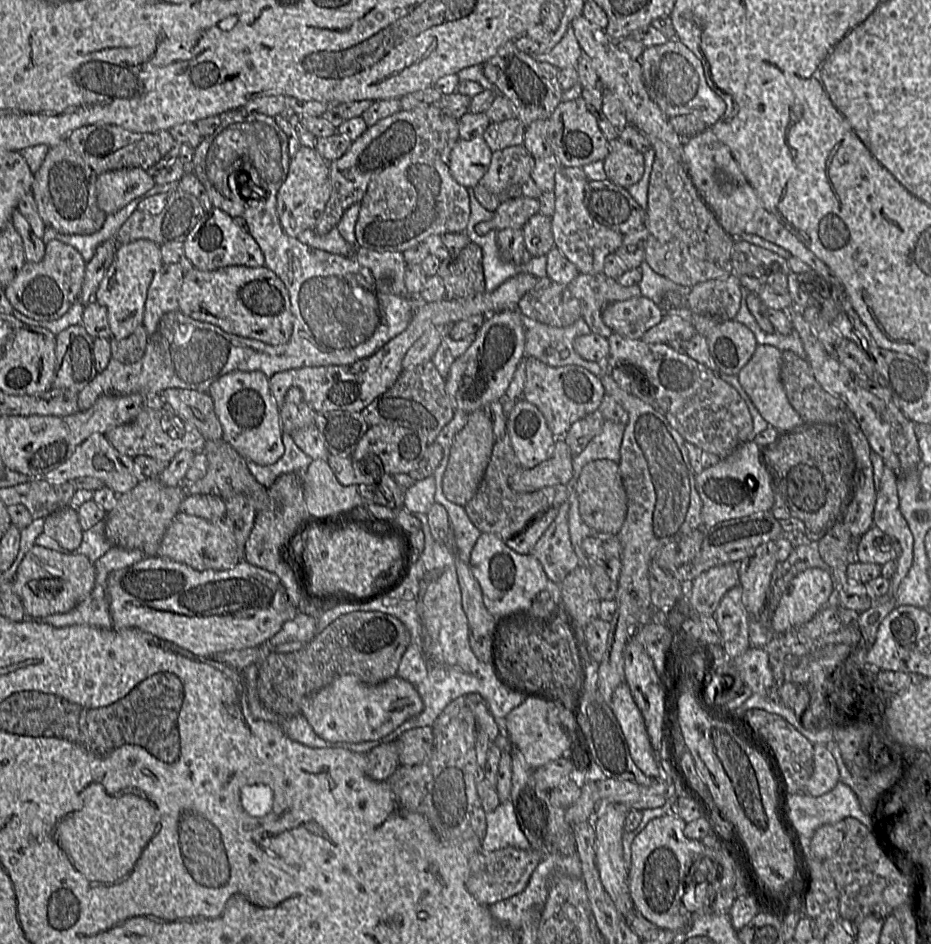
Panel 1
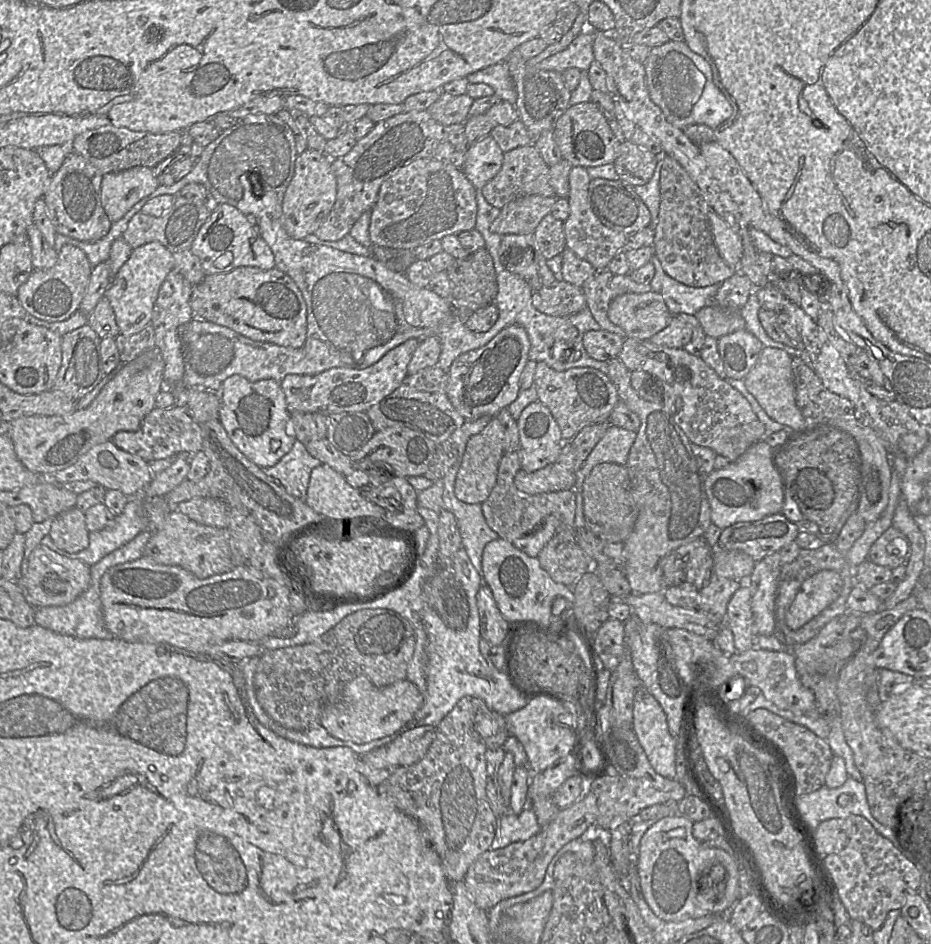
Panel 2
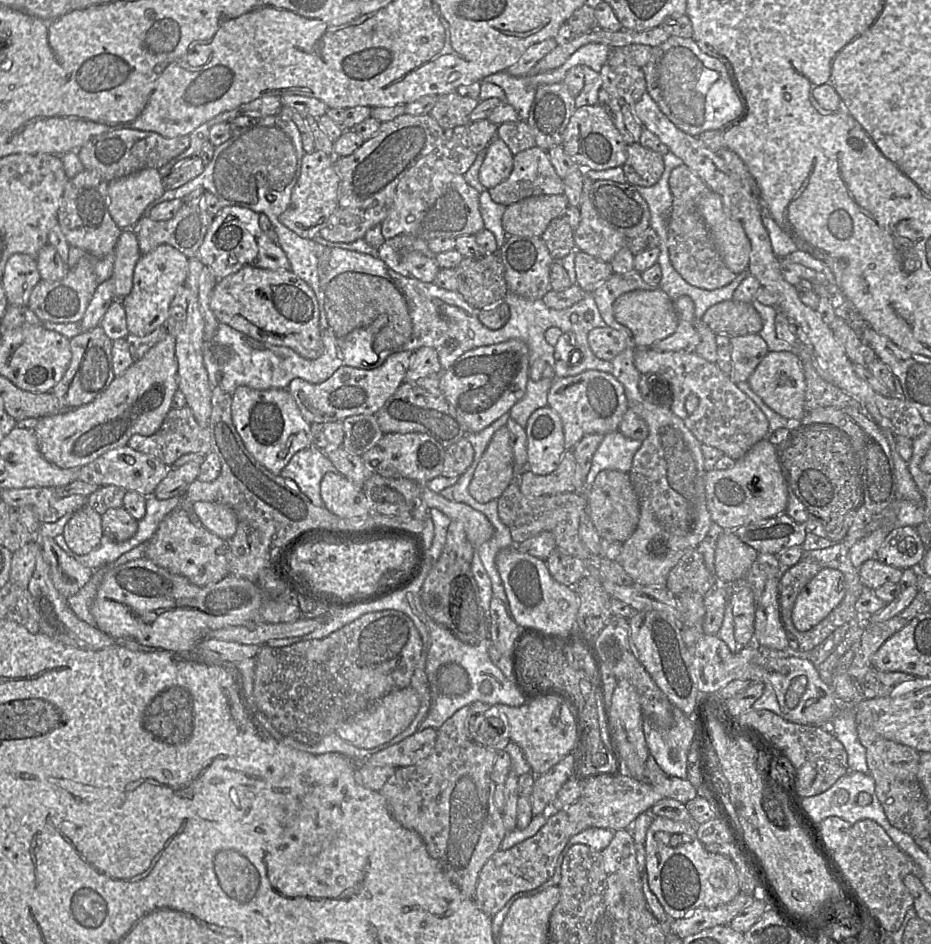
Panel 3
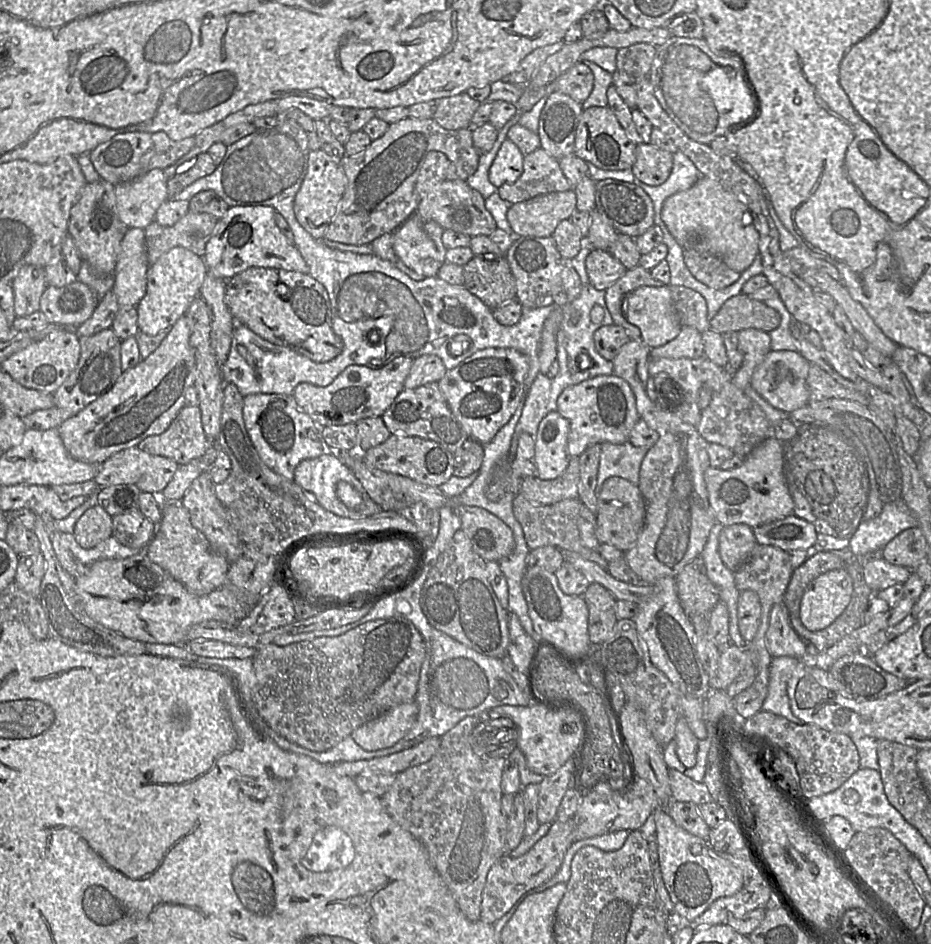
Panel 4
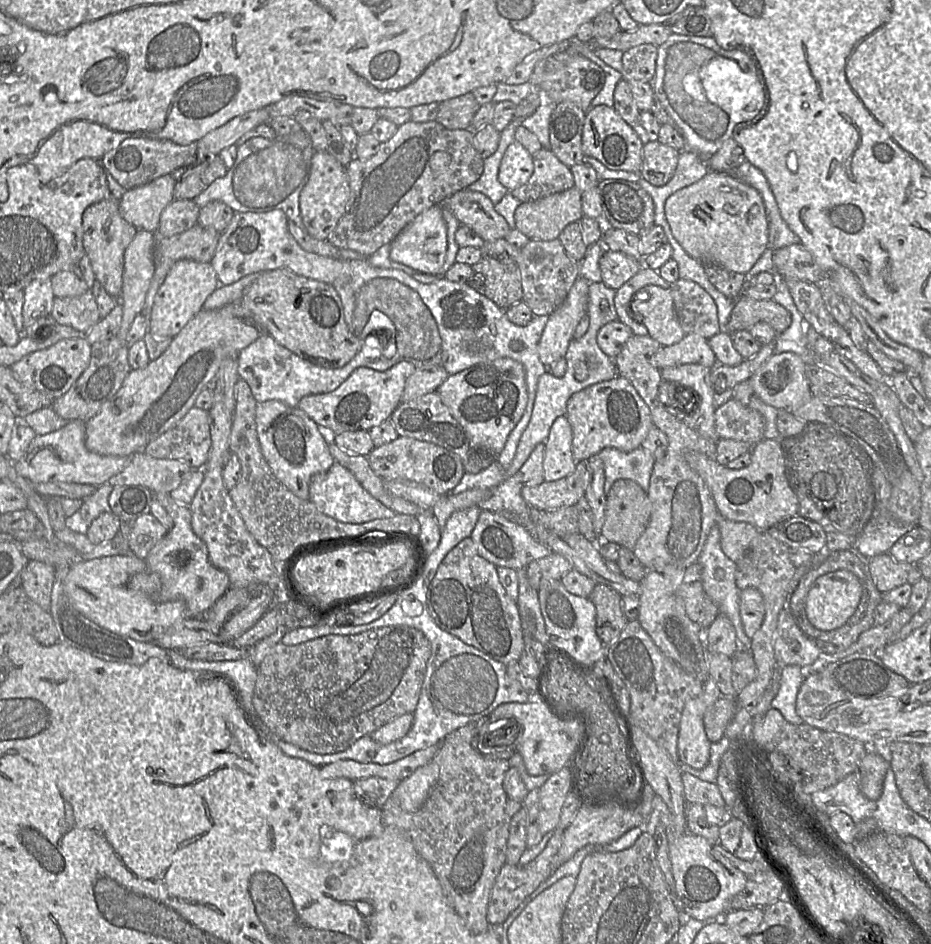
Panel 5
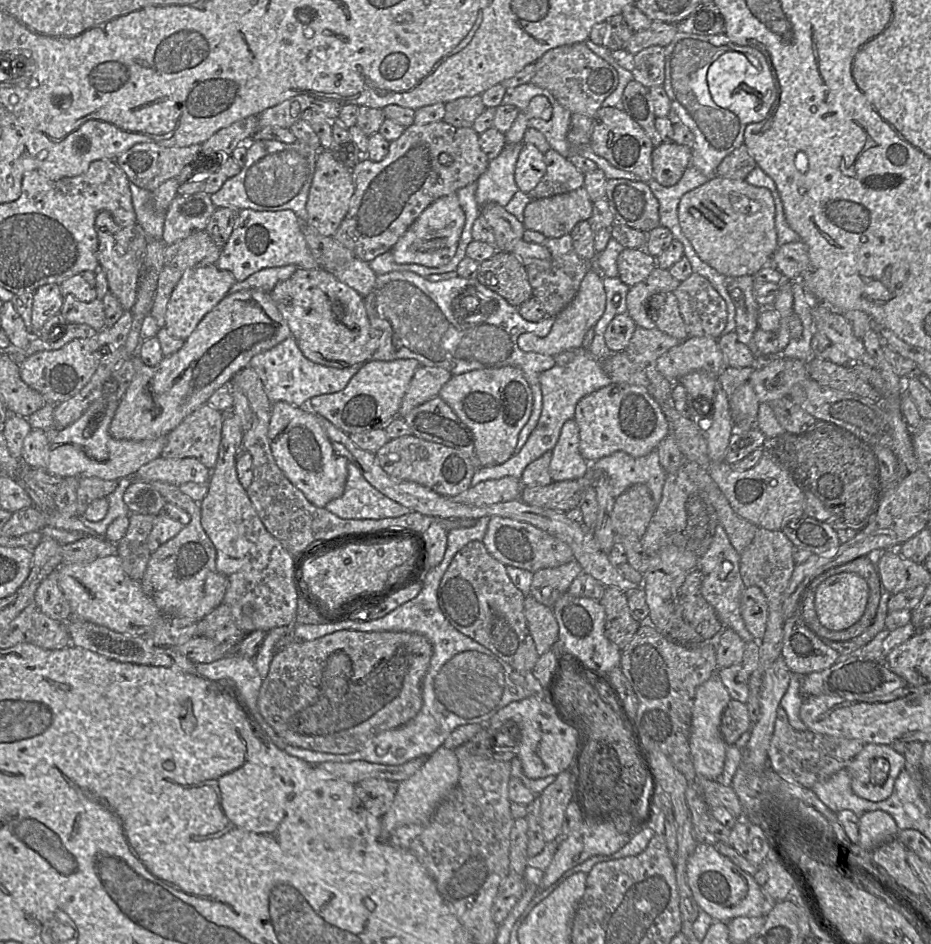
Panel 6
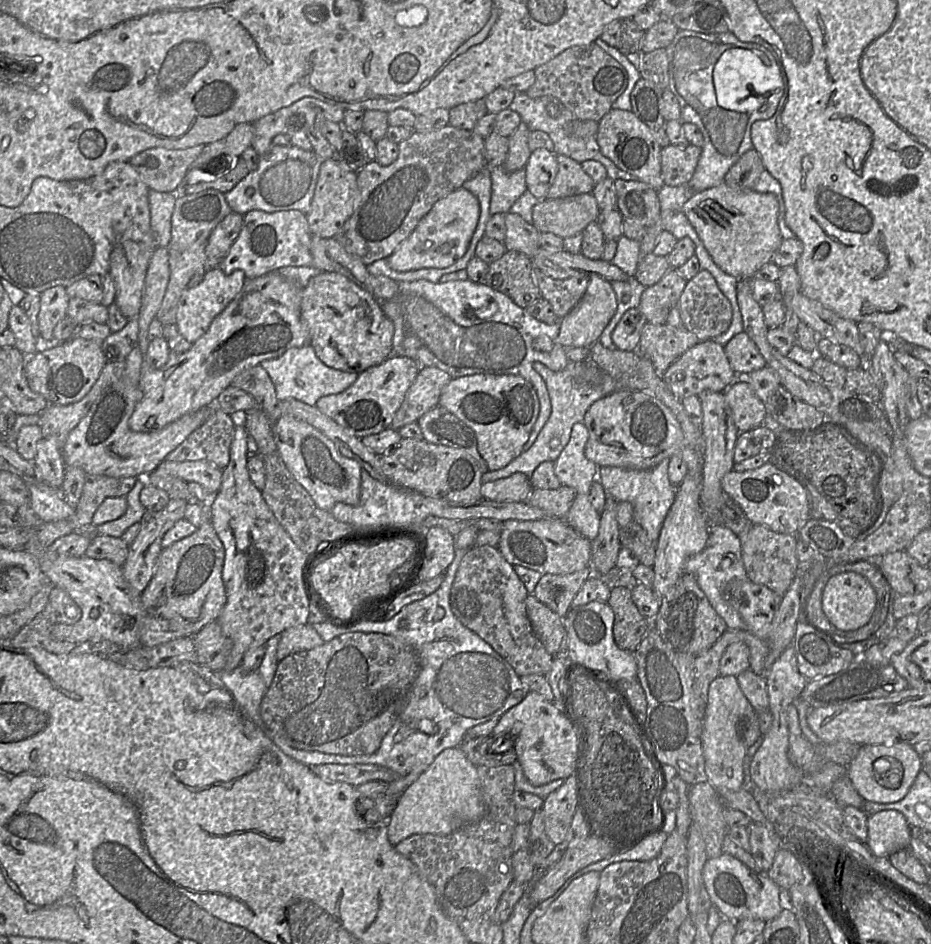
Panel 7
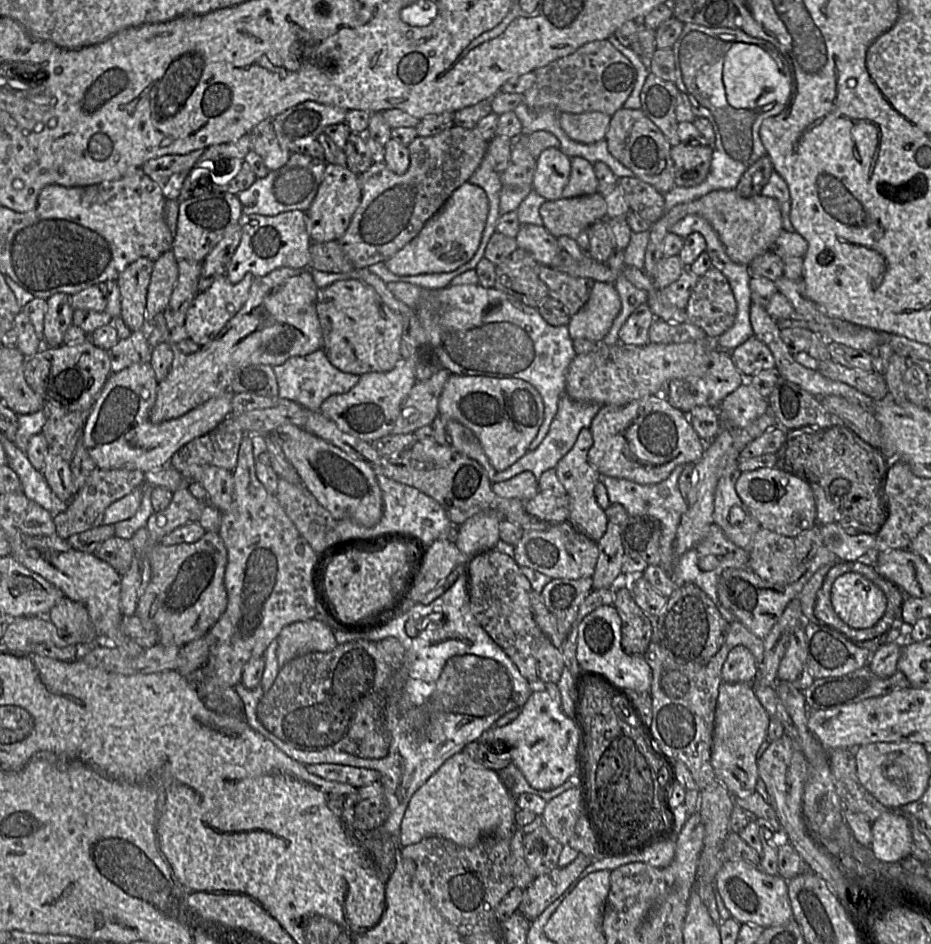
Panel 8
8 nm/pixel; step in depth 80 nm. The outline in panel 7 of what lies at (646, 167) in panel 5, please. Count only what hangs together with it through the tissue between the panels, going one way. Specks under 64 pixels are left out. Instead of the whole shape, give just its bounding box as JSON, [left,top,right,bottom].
[661,144,702,186]

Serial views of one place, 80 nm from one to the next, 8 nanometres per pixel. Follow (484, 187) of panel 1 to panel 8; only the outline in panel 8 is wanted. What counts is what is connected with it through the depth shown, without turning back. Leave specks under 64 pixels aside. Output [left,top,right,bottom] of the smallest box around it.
[561,157,598,198]

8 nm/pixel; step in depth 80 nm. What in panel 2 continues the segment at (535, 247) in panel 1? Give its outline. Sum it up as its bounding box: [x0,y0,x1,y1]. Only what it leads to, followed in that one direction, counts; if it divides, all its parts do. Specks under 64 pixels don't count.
[533,215,566,259]

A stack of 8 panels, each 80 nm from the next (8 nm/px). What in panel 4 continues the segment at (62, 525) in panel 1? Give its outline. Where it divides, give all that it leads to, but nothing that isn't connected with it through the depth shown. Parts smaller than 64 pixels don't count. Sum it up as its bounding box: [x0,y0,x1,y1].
[72,505,112,549]

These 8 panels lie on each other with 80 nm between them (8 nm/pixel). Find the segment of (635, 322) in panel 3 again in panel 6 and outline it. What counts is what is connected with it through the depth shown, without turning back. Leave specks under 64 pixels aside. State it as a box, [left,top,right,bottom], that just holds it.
[647,292,689,340]

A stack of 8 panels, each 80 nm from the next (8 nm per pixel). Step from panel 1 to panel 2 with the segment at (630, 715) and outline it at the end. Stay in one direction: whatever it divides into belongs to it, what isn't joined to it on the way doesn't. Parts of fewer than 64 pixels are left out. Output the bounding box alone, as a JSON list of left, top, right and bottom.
[633,686,677,779]

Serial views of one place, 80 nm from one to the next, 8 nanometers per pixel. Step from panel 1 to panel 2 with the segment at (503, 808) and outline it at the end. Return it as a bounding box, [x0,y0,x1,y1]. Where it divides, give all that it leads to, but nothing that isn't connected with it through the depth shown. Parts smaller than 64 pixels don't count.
[491,810,540,849]

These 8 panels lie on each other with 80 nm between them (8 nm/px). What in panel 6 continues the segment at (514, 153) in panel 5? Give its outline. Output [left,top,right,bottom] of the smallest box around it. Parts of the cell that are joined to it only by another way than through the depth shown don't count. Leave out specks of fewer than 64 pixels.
[515,143,545,194]

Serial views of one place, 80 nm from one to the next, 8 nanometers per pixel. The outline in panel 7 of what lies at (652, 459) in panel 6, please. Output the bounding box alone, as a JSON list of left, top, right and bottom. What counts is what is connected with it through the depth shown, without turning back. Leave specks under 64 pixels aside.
[596,459,678,549]

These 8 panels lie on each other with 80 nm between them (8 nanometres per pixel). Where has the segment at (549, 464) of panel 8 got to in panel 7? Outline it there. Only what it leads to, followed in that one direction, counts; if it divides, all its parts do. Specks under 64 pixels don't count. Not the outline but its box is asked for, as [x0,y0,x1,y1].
[481,363,605,483]

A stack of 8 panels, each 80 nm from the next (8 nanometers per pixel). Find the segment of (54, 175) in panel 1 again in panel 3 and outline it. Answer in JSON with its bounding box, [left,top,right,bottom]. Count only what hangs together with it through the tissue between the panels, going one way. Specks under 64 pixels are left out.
[57,169,122,258]

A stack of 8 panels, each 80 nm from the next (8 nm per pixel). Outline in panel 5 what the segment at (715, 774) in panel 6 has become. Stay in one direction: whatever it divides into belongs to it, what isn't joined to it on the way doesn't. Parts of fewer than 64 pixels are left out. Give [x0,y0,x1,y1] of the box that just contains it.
[677,678,723,769]

